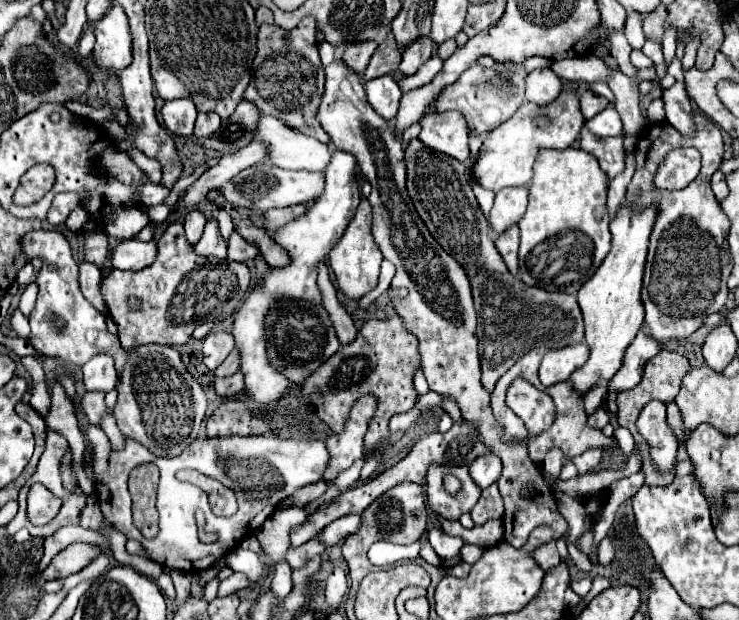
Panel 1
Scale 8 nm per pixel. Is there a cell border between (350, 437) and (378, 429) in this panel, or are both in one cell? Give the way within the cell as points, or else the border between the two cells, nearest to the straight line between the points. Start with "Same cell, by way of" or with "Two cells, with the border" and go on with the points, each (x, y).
Two cells, with the border (377, 402), (377, 407), (375, 408), (374, 416), (369, 420), (368, 430), (364, 437), (365, 450)

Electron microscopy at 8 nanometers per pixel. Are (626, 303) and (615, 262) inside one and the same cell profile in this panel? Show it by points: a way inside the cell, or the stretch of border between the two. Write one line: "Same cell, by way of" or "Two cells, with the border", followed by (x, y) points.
Same cell, by way of (615, 285)

